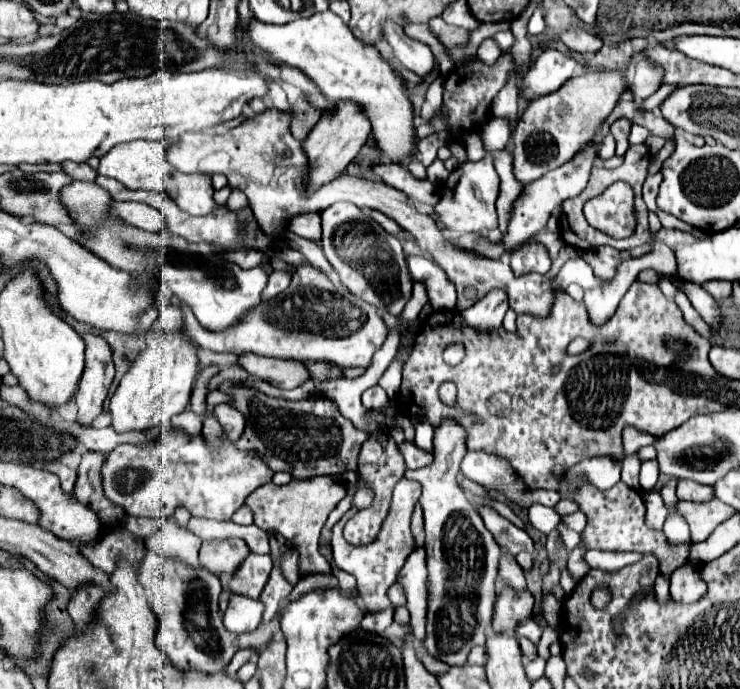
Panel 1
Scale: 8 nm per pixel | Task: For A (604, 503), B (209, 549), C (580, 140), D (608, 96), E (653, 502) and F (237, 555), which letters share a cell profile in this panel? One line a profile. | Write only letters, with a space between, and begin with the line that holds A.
A
B F
C D
E

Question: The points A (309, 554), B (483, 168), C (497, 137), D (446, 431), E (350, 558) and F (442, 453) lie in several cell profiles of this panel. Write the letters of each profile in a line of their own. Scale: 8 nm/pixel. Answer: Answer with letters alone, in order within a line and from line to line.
A
B
C
D F
E

